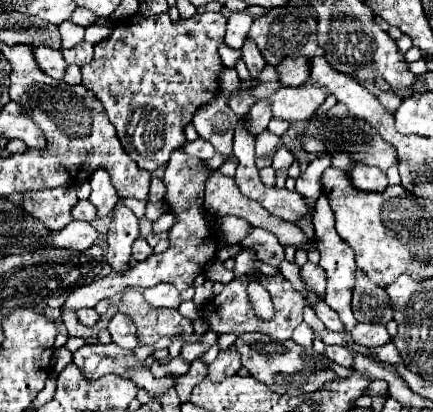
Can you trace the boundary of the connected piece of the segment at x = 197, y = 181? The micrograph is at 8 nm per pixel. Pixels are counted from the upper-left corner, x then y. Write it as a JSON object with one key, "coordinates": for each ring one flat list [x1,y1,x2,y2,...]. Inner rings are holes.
{"coordinates":[[176,149,166,165,166,173,162,181,166,183,166,197,164,201,168,207,178,215,178,223,170,229,170,247,160,255,150,255,142,263,134,263,126,273,110,273,104,279,92,281,90,285,82,285,72,289,66,303,62,305,62,311,72,309,78,311,82,307,94,307,104,297,114,297,118,291,126,287,154,287,158,283,172,283,176,289,184,291,194,285,194,279,200,275,200,271,214,259,212,249,212,229,208,227,202,211,204,203,204,183,210,177,210,171,202,167,202,161,186,155,182,149]]}

